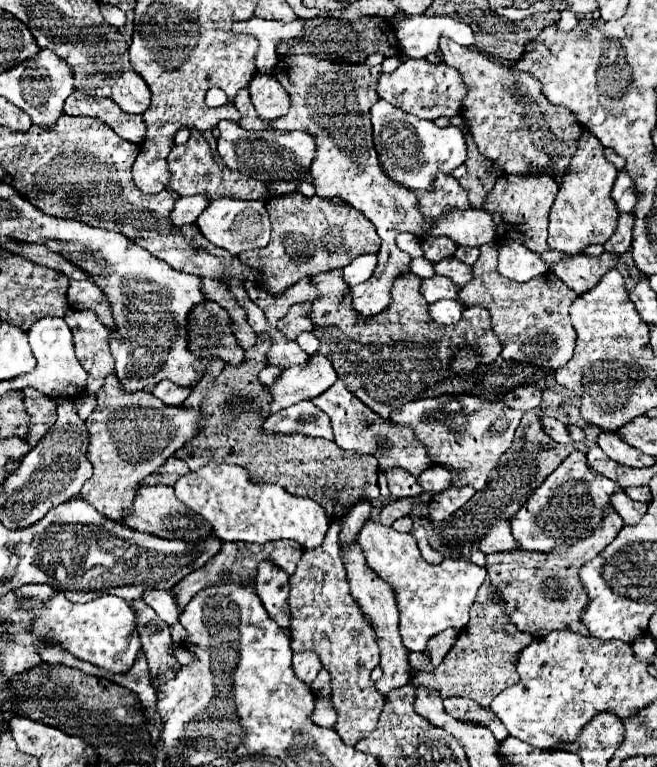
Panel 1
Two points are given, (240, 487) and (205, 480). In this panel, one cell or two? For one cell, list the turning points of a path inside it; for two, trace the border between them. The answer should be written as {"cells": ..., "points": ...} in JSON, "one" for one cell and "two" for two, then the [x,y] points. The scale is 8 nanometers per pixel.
{"cells":"one","points":[[221,479]]}

